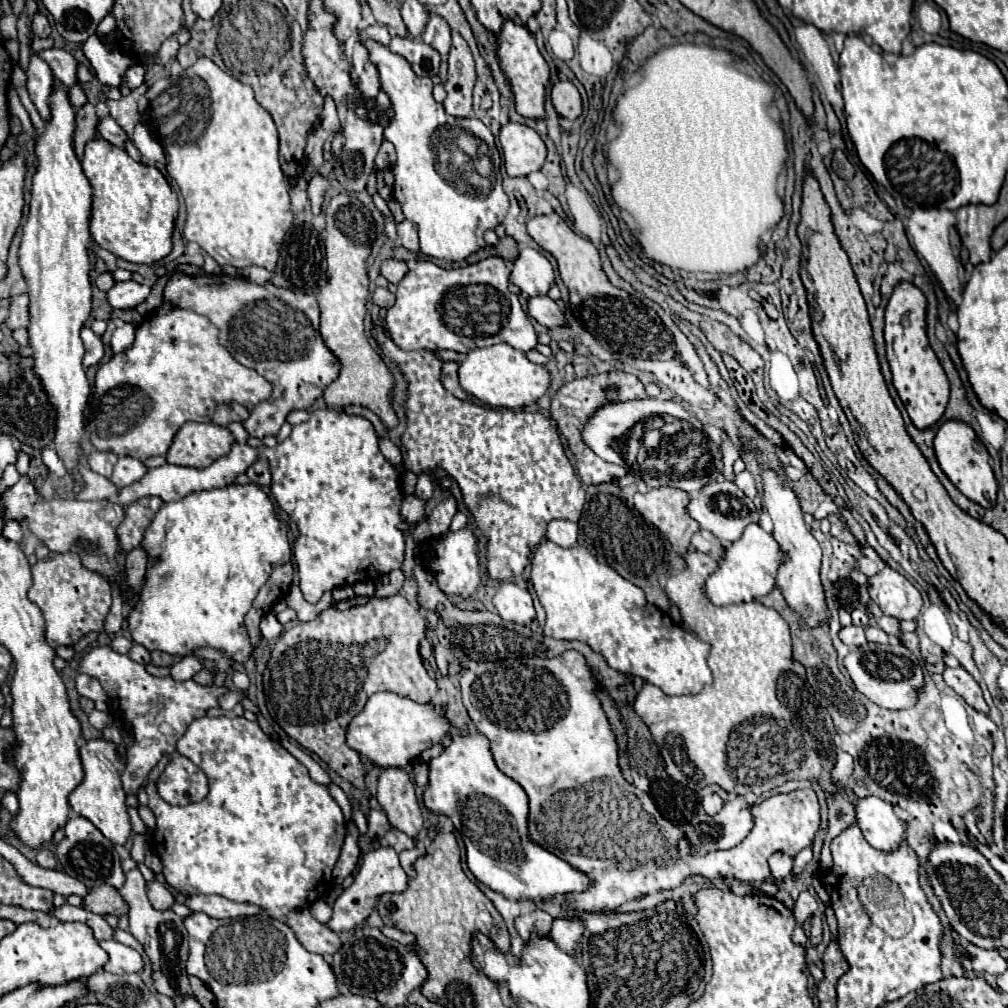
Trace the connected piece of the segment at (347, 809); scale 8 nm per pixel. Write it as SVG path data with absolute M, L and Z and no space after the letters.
M334 783L329 784L327 787L329 788L329 793L331 794L331 796L333 796L334 800L337 802L337 804L339 804L345 820L351 820L352 805L347 794L345 794L345 792Z

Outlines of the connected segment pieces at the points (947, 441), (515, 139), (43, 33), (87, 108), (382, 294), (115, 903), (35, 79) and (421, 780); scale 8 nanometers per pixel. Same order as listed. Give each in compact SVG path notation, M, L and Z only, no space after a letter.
M947 420L939 426L935 434L935 454L937 460L947 474L947 478L969 498L977 504L983 504L983 508L991 508L997 498L997 480L989 466L989 452L983 444L977 444L975 430L961 422L961 420Z
M509 122L501 126L499 140L509 176L527 176L529 172L541 170L547 156L547 148L533 128Z
M37 12L33 22L31 22L31 28L33 28L33 34L39 36L39 38L47 38L51 34L51 26L49 26L49 20L45 14Z
M87 102L83 108L77 110L75 118L77 118L77 130L75 130L75 140L73 142L75 142L77 158L83 158L85 144L97 136L99 116L95 114L95 106L91 102Z
M377 288L373 294L373 302L381 308L391 308L395 304L395 294L391 294L387 288Z
M105 884L99 888L93 888L87 896L85 896L85 908L95 912L95 914L113 914L113 916L123 916L129 912L127 902L123 900L123 896L117 892L117 888Z
M33 54L27 66L27 90L45 122L51 118L51 108L49 108L51 86L53 86L53 72L49 64L39 54Z
M423 760L415 762L415 772L413 772L413 778L415 778L417 786L421 786L421 788L427 788L427 786L429 786L429 774L427 774L427 764L423 764Z

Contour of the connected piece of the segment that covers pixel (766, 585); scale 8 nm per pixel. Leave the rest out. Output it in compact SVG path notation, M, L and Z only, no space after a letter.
M749 524L743 536L735 544L725 548L725 558L721 560L719 570L707 578L707 596L717 606L751 602L755 598L767 596L775 588L775 576L781 564L785 564L785 552L781 550L773 534L765 532L759 524Z

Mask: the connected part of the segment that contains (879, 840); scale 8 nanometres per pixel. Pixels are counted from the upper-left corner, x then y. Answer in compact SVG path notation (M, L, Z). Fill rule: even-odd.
M879 798L857 800L857 822L865 840L881 852L893 852L905 840L905 822Z

